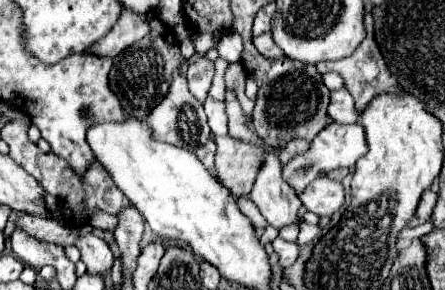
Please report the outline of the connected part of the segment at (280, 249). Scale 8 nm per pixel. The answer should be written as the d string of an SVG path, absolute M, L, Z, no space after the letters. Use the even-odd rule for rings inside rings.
M276 238L274 242L272 242L272 246L274 246L274 252L280 256L280 266L282 268L288 268L290 264L294 264L296 260L298 260L298 256L300 256L300 248L298 248L298 244L296 242L286 242L286 240L282 240L282 238Z

